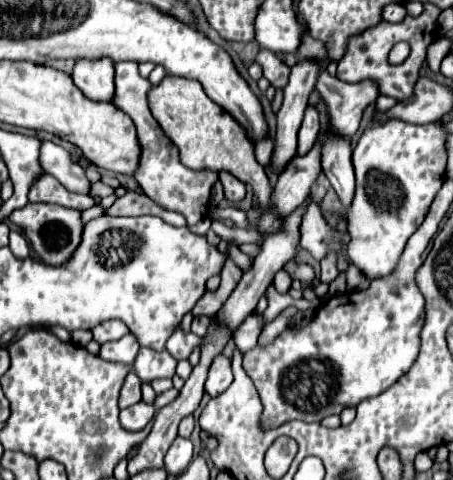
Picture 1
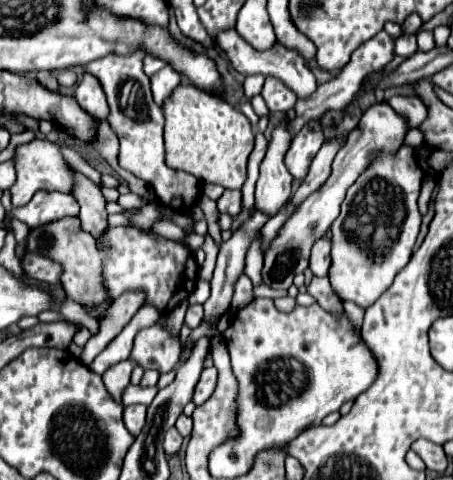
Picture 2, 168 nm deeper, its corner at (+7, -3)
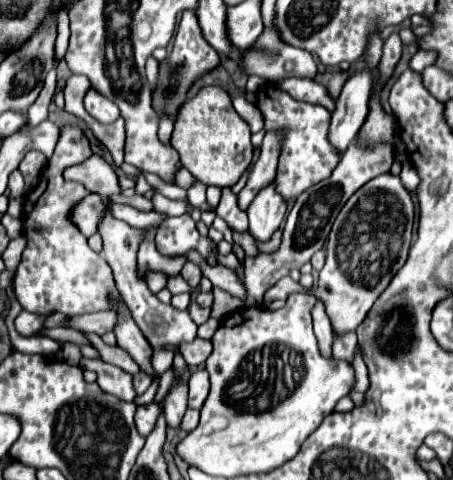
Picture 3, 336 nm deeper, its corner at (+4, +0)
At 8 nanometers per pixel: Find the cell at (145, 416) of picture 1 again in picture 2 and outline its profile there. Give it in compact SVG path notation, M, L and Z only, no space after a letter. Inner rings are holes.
M130 405L124 409L124 423L126 423L126 429L138 437L138 433L142 431L144 427L144 421L146 421L146 405Z

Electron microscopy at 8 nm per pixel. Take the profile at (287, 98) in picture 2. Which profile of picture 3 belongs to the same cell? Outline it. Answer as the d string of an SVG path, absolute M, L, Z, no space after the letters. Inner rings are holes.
M283 78L279 82L273 82L279 90L287 92L291 98L301 100L301 102L311 102L311 104L321 104L327 110L335 108L335 100L327 94L327 90L317 84L311 78Z

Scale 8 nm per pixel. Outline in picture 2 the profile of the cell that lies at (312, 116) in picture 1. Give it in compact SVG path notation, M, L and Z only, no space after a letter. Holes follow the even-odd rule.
M312 121L308 123L308 127L304 127L304 131L300 131L300 135L296 135L296 139L292 141L288 153L286 153L286 167L290 171L290 175L298 181L302 181L308 173L308 167L314 159L314 155L318 153L318 149L324 143L324 133L320 127L320 121Z

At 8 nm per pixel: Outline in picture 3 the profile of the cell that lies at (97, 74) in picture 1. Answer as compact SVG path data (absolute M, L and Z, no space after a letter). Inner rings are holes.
M89 88L85 94L85 110L101 124L111 124L119 118L119 108L109 98L95 92L95 88Z

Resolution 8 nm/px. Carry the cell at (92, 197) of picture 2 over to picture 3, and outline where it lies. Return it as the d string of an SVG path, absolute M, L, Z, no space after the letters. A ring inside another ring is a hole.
M103 198L103 220L99 220L99 234L103 238L103 258L107 260L107 264L111 266L113 270L113 280L115 280L115 286L119 290L119 294L123 296L125 304L131 308L131 314L133 314L133 320L137 322L137 326L141 328L143 336L147 336L147 342L151 344L153 350L163 350L163 348L175 348L175 346L181 346L183 342L191 342L195 336L197 336L197 324L191 320L189 312L187 310L177 310L173 308L171 304L161 304L153 294L151 290L147 288L147 284L143 280L137 278L137 272L135 272L135 262L137 262L137 250L139 250L139 244L143 242L143 236L145 232L139 230L139 228L133 228L129 226L127 222L121 222L121 220L115 220L111 216L111 204L107 204L109 198Z

